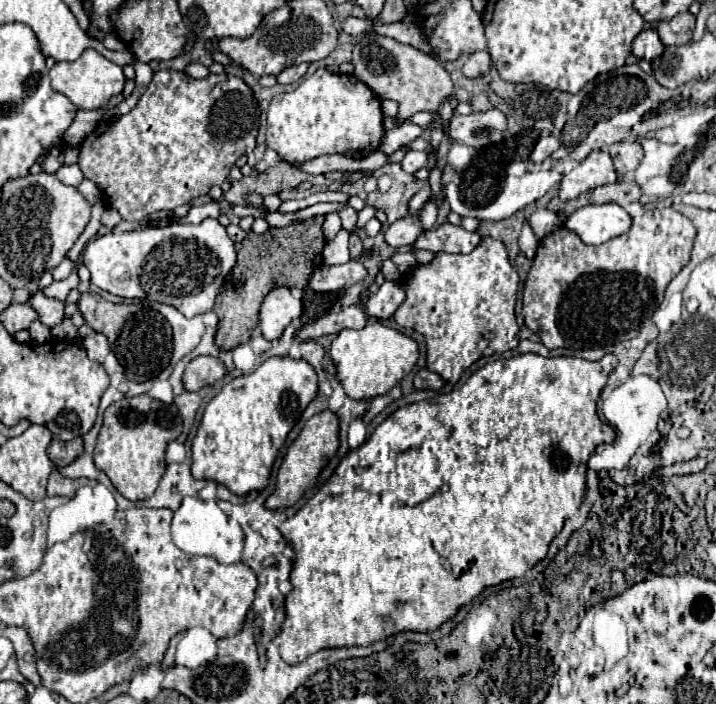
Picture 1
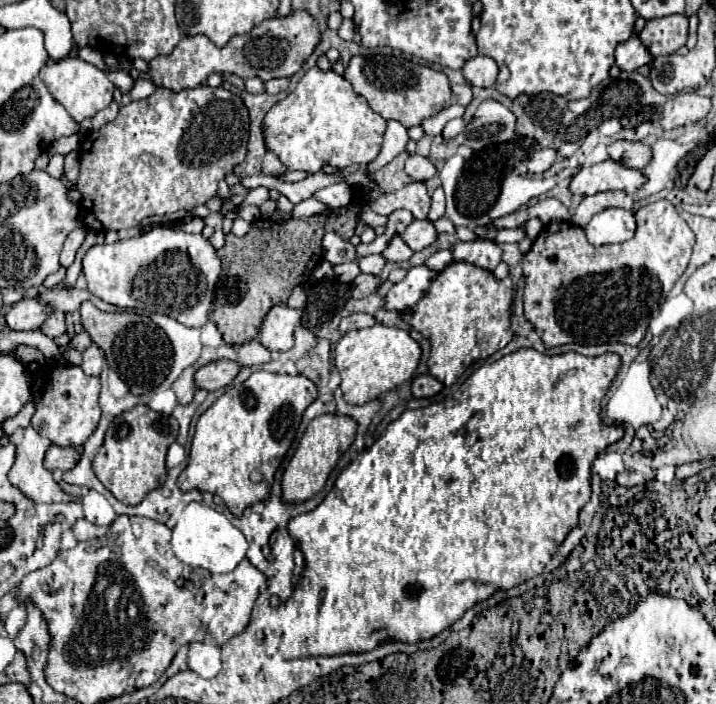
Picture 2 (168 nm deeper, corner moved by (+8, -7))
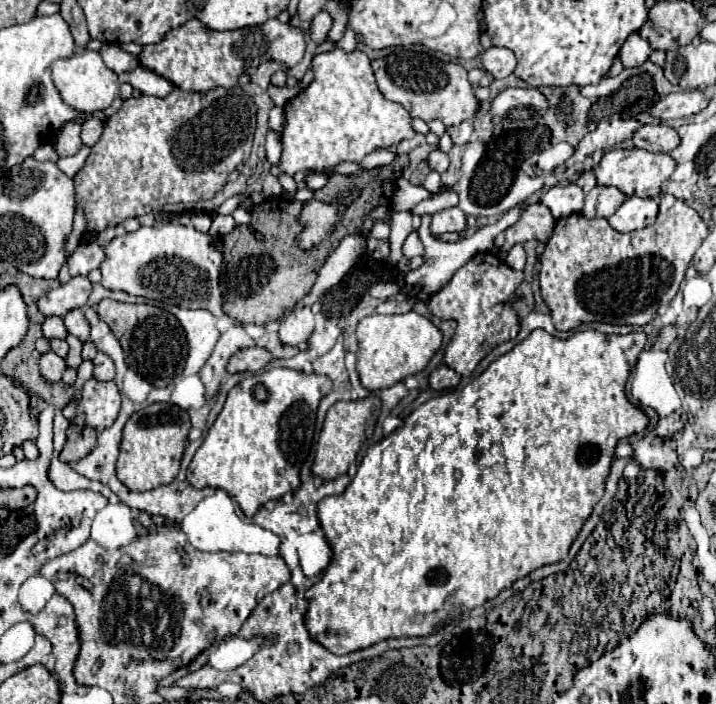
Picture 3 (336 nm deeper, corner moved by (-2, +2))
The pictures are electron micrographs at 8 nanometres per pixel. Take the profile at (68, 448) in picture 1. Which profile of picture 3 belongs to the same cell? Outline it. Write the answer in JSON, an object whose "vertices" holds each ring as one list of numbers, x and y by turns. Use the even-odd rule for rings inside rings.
{"vertices":[[69,426,67,430,67,442,59,454,61,462,67,462,67,464,75,464,79,462,81,458,85,458,91,448,95,446,95,430,93,428,79,428,79,426]]}

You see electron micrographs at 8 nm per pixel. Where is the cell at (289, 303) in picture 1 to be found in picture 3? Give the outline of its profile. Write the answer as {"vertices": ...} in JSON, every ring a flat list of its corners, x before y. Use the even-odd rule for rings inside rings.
{"vertices":[[297,306,289,316,281,320,279,326,279,338,283,344,297,346,301,342,307,342,311,332,315,328,315,314,309,306]]}

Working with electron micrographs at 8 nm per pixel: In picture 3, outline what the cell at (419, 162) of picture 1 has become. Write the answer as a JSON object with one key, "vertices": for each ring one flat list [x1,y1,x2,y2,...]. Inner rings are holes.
{"vertices":[[435,148,435,150,427,156,427,164,429,164,431,170,435,170,435,172,441,174,441,172,445,172,447,166,449,166,449,156,447,156,443,150]]}

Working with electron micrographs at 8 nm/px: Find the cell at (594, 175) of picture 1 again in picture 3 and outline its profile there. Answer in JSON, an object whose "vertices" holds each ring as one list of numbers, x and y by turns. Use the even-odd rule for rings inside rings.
{"vertices":[[615,148,607,154,603,154,601,162,593,168,593,174,597,178,597,184,601,186,615,186,623,190,627,196,639,196,639,198,651,198,661,192,661,182,669,180,669,176,675,170,675,160,669,158,669,154,651,154,647,150,631,148,631,150,621,150]]}

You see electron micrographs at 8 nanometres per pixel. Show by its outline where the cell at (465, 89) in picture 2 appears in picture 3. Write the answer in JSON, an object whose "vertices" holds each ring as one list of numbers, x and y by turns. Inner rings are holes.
{"vertices":[[471,70,469,72,469,82,471,82,471,86,489,86,489,74,485,72,485,70]]}

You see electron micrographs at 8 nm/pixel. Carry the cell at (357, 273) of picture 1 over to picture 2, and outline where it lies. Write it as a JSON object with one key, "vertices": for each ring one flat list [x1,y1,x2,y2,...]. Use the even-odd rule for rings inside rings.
{"vertices":[[361,273,355,281,353,281,353,297,355,299,363,299,367,297,369,293,375,293,381,285,381,279,377,275,367,275,367,273]]}

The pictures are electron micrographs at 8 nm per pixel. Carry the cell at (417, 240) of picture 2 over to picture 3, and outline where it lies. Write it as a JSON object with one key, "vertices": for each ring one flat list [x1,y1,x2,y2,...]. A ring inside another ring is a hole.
{"vertices":[[449,208,433,214,431,218,431,234,441,236,445,232,461,232,467,226,465,214,459,208]]}

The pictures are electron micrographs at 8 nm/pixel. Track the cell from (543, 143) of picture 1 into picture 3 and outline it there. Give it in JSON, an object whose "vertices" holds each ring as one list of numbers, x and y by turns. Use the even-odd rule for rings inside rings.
{"vertices":[[559,142,555,146,549,146,539,154,539,168,549,172,549,170,557,168,559,164,563,164,571,154,573,154,573,146,567,142]]}

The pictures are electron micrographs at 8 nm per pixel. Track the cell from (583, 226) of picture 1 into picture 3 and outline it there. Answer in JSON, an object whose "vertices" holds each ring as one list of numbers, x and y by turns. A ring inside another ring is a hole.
{"vertices":[[629,196,617,212,609,218,609,226,617,232,633,232,647,228,657,218,657,202,653,198,637,198]]}

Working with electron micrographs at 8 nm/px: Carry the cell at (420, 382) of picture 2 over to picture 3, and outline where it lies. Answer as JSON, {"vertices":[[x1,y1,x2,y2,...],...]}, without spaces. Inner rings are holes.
{"vertices":[[439,366,431,372,429,376,429,386,433,390,447,390,447,388,455,388,459,384,459,378,455,370,451,370,449,366]]}

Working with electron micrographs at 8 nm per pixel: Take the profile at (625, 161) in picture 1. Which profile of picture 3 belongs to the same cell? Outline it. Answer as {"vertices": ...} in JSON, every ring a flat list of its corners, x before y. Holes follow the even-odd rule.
{"vertices":[[657,124,657,126,641,126,633,134,633,146,643,148,647,152,671,152,679,144,679,136,673,128]]}

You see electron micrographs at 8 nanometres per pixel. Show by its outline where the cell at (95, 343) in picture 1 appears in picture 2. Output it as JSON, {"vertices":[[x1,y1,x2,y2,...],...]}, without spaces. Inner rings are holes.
{"vertices":[[91,345,89,349,83,351,81,369,83,369,87,375,99,377,101,371,103,371,103,363,105,363,105,355,103,355,103,351,101,351,97,345]]}

